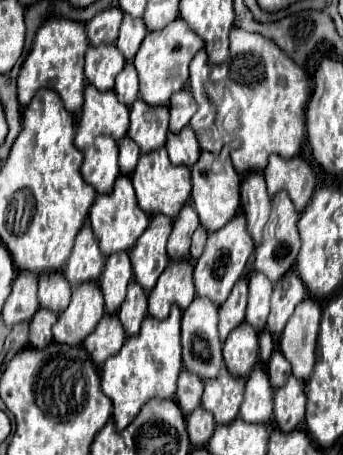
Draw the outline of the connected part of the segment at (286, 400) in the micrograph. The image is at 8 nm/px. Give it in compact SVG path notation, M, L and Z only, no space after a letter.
M290 377L282 389L276 389L276 399L274 399L274 425L290 433L298 429L304 423L304 409L306 407L306 387L302 381L296 377Z

